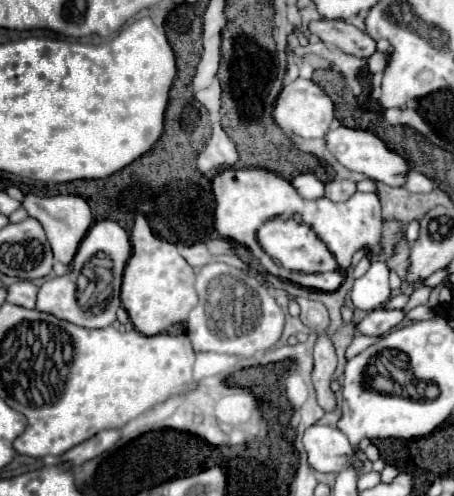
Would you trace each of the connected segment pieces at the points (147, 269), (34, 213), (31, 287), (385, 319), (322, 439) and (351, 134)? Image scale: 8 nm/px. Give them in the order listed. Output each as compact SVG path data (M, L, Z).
M143 215L135 217L131 245L133 257L129 259L123 273L121 303L133 327L143 335L157 335L175 323L183 323L189 311L197 305L193 269L177 253L177 247L173 243L167 243L151 233Z
M25 195L23 197L23 207L27 209L29 217L37 219L49 239L49 245L53 245L53 257L65 265L69 265L77 253L77 247L81 243L81 239L85 237L87 229L91 227L91 209L87 205L85 199L77 197L77 195L55 195L55 197L39 197L39 195Z
M17 281L7 287L7 301L13 305L21 305L25 309L35 309L39 287L31 281Z
M375 309L367 313L361 321L355 323L355 331L359 335L369 335L369 337L381 337L389 333L393 327L397 327L403 321L405 313L401 309L385 311L385 309Z
M311 425L303 435L309 465L321 473L339 473L353 459L349 439L335 427Z
M339 127L339 129L331 129L325 133L325 145L329 149L329 153L347 169L355 171L355 173L363 173L373 181L391 185L391 187L401 187L405 181L405 173L411 169L411 165L397 155L395 151L389 151L385 147L385 143L371 131L359 131L359 129L349 129L349 127Z

